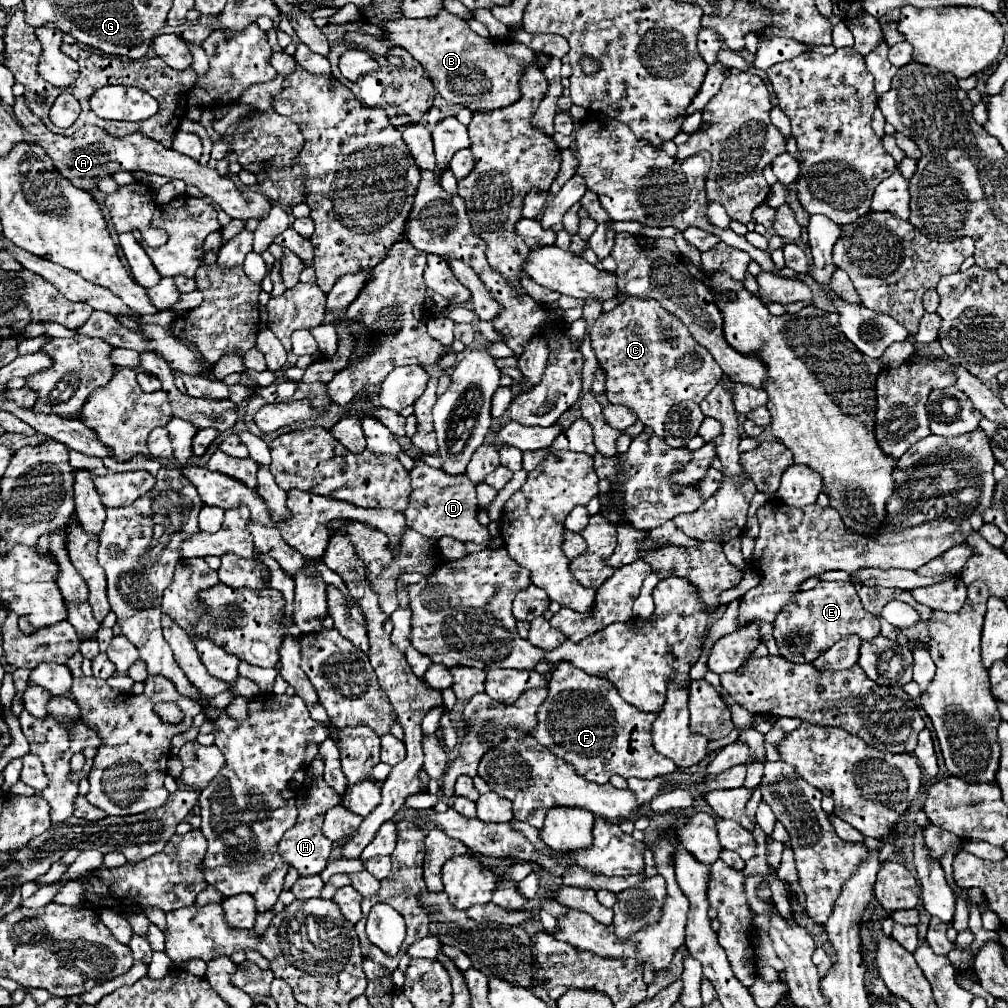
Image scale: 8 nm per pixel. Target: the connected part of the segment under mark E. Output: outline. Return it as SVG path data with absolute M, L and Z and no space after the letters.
M820 582L816 588L798 594L774 620L774 638L780 656L790 662L812 662L822 650L848 634L860 636L862 642L872 642L880 634L880 622L862 608L852 582Z

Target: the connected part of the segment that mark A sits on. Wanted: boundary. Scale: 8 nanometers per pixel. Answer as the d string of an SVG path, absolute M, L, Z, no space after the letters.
M24 96L16 98L14 116L28 130L28 134L32 134L30 140L34 140L36 144L40 144L46 150L46 154L54 162L54 168L66 180L70 180L74 186L90 192L92 196L96 196L100 192L98 180L110 176L110 168L116 166L118 170L128 170L128 172L142 170L142 172L152 172L152 174L160 174L160 176L168 176L168 178L180 178L186 184L200 188L206 196L210 196L214 202L218 202L220 208L230 218L240 218L240 220L258 218L260 220L270 212L270 200L262 192L236 192L236 186L232 180L228 180L228 176L220 178L220 174L216 170L210 170L208 166L200 166L196 160L186 158L184 154L178 154L172 148L164 148L160 142L156 142L144 134L130 134L130 136L116 140L116 136L108 134L104 128L86 124L74 136L58 136L58 134L52 134L44 126L44 122L32 114Z

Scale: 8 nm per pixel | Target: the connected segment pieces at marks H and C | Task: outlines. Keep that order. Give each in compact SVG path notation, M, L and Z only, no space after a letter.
M316 758L308 768L306 768L306 778L298 790L298 796L296 796L296 808L298 808L298 820L294 824L294 828L290 828L280 844L278 844L278 854L292 866L298 870L300 876L314 876L314 874L320 874L324 868L326 868L326 862L328 862L328 856L330 856L330 850L332 850L332 842L322 834L322 820L324 820L324 814L340 804L340 796L324 782L322 778L322 760Z
M626 298L620 302L612 312L600 314L600 318L594 322L592 330L592 348L596 352L596 358L606 372L606 398L612 404L622 404L632 408L638 418L644 422L644 426L650 426L656 436L664 438L664 416L668 414L672 404L692 400L702 402L706 394L720 382L724 376L718 362L712 358L712 354L694 342L686 326L674 318L674 314L668 314L658 306L654 300L640 300L640 298Z

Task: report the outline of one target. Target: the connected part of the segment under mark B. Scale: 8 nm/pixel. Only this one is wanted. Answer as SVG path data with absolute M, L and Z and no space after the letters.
M440 10L436 18L400 18L386 24L386 40L376 40L360 32L348 32L348 42L374 54L386 54L390 46L406 48L428 72L442 98L474 110L496 110L520 99L518 74L526 62L534 64L534 50L510 38L482 38L458 16Z

